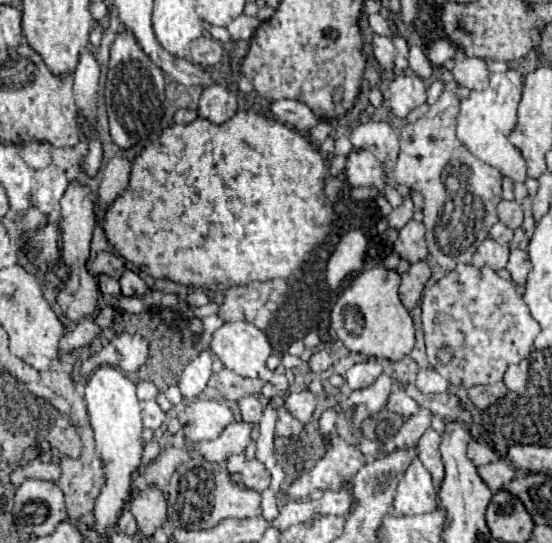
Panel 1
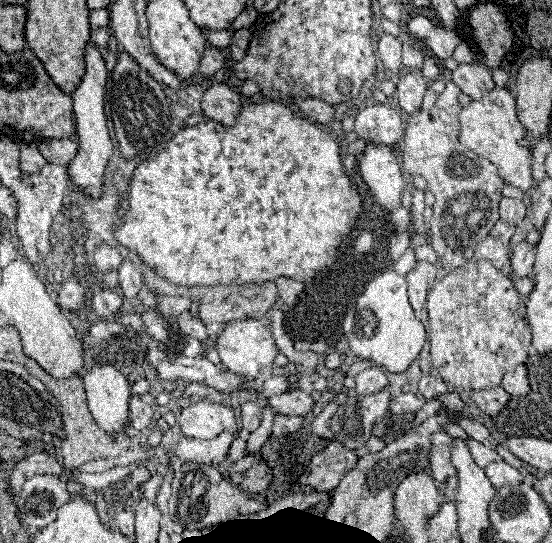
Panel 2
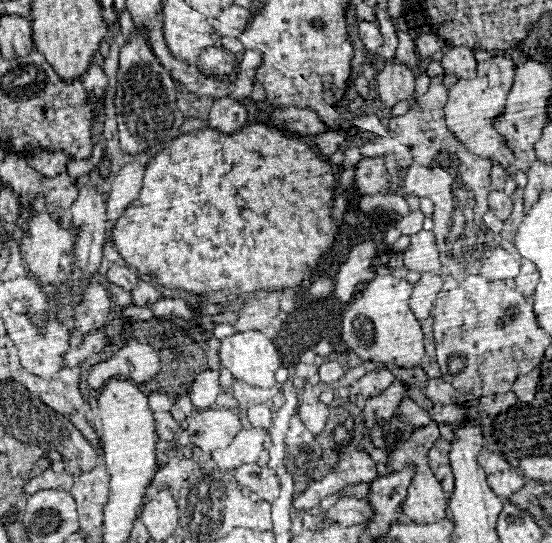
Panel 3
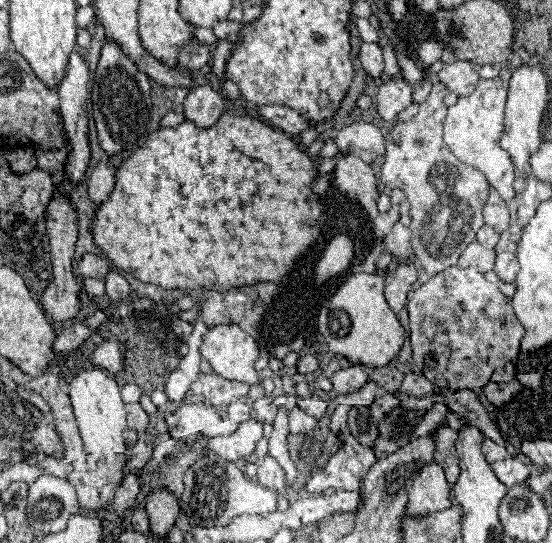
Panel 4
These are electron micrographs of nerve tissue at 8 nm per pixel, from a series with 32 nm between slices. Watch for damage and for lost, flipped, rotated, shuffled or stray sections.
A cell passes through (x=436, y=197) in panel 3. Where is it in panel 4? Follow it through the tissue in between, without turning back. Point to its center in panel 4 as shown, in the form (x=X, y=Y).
(x=447, y=197)

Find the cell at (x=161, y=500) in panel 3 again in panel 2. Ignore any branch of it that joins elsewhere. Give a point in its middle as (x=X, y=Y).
(x=147, y=515)

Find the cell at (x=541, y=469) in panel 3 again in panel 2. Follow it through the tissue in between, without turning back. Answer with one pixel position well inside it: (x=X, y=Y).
(x=547, y=455)

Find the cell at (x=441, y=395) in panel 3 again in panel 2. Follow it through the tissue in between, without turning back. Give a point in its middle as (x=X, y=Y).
(x=431, y=387)

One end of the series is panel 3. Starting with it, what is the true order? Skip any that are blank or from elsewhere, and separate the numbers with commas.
3, 1, 4, 2

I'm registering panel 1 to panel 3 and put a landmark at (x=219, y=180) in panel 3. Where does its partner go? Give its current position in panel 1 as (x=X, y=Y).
(x=208, y=170)

